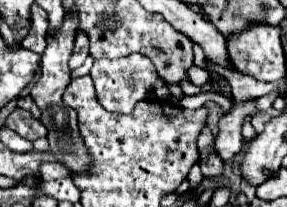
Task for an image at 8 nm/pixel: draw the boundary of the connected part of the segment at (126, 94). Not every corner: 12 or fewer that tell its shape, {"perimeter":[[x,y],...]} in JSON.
{"perimeter":[[139,53],[95,60],[97,101],[131,113],[151,89],[170,96],[151,59]]}

